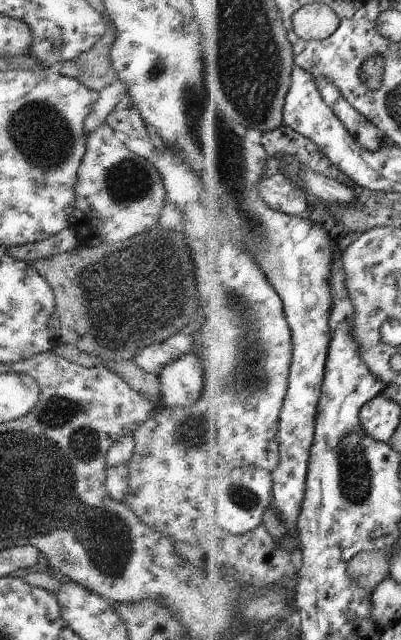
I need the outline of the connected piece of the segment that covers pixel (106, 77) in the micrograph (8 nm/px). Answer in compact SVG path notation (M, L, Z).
M108 20L108 30L98 42L74 60L58 62L59 71L70 78L76 78L89 89L100 92L117 81L116 70L112 68L110 48L116 42L116 28L112 20Z

